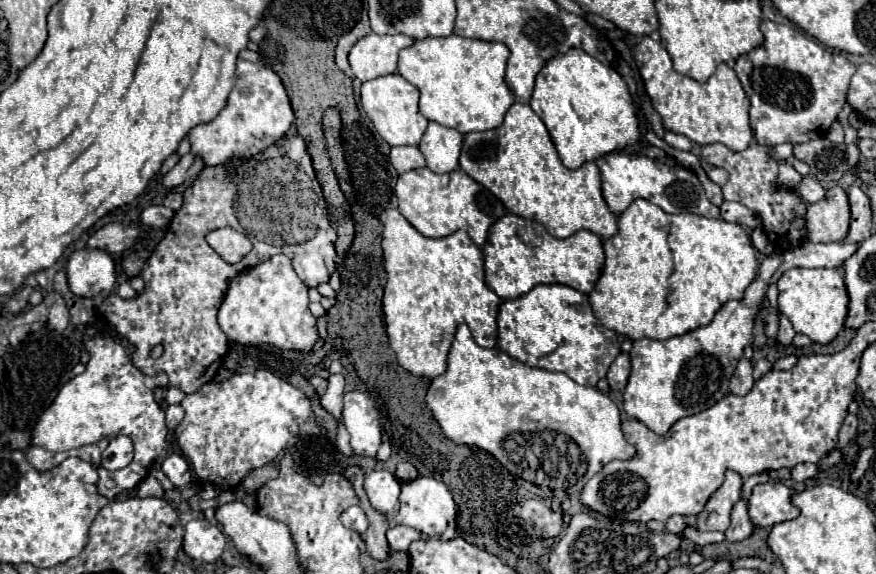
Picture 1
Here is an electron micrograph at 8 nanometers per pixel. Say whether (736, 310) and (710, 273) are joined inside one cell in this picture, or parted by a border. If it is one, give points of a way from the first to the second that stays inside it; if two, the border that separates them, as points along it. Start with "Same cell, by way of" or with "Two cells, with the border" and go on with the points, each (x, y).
Two cells, with the border (660, 340), (685, 335), (689, 331), (709, 325), (715, 313), (725, 303), (732, 300), (741, 300), (745, 297), (747, 287), (757, 278), (759, 259)

